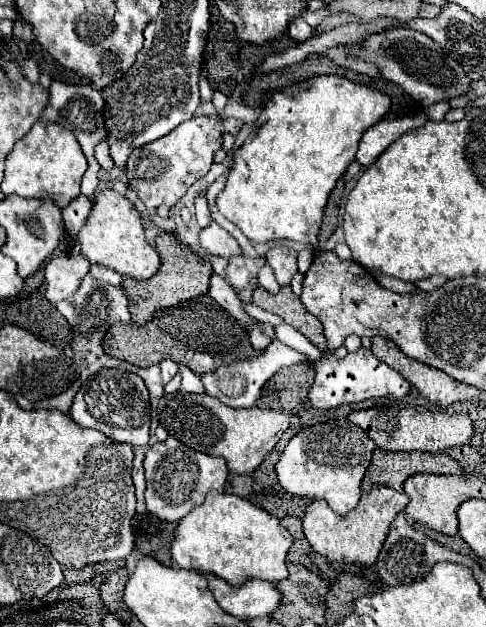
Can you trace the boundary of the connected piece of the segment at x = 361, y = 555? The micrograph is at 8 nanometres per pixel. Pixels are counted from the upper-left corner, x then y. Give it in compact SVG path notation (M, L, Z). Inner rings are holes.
M385 485L373 487L369 493L375 493L375 495L369 499L361 497L359 505L347 515L337 515L325 501L313 501L307 507L305 517L303 517L303 531L305 531L305 537L311 545L311 549L327 559L333 559L333 561L347 561L347 563L357 561L357 563L371 565L379 555L379 549L389 533L391 521L409 503L409 495L407 497L383 497L383 493L387 493L383 487ZM363 501L365 501L365 505L363 505ZM367 505L369 505L369 511L365 513Z

